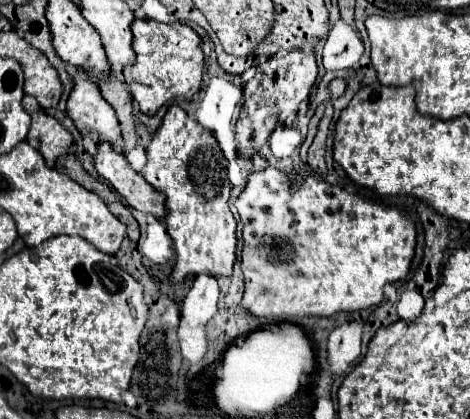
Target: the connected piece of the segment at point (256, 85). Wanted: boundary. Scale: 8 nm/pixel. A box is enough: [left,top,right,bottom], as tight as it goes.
[237,50,317,156]

